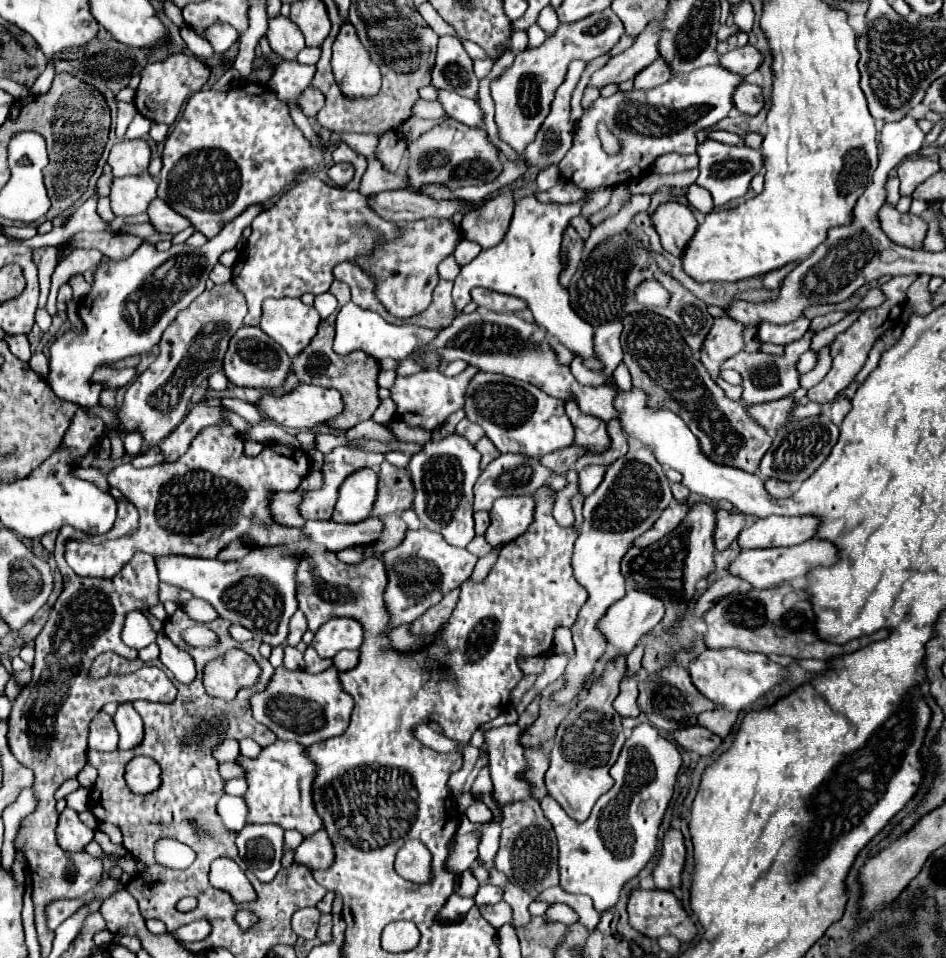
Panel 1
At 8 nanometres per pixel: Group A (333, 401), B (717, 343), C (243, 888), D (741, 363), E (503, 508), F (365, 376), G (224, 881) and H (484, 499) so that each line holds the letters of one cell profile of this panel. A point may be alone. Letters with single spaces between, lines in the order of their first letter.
A
B
C G
D
E
F
H

